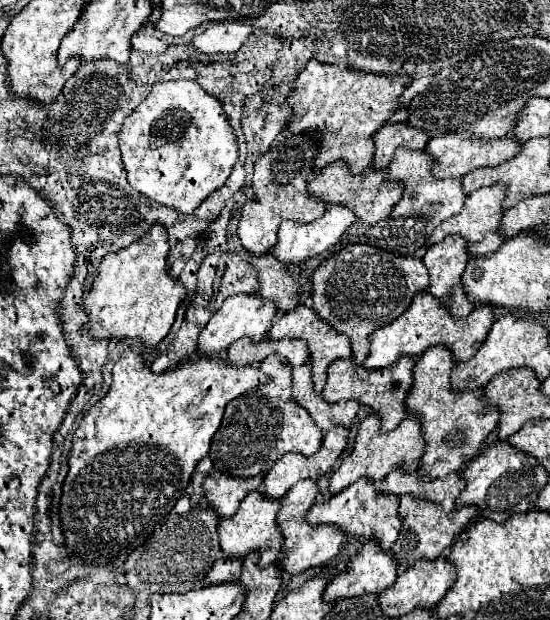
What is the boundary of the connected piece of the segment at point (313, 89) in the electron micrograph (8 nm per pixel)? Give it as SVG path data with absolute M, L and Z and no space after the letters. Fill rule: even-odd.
M309 60L307 68L297 78L297 88L289 96L289 106L293 108L289 134L311 130L319 144L319 154L315 158L317 170L331 162L345 160L353 174L361 174L373 160L373 134L389 122L397 108L401 108L399 96L405 92L411 80L411 76L403 74L377 76Z

